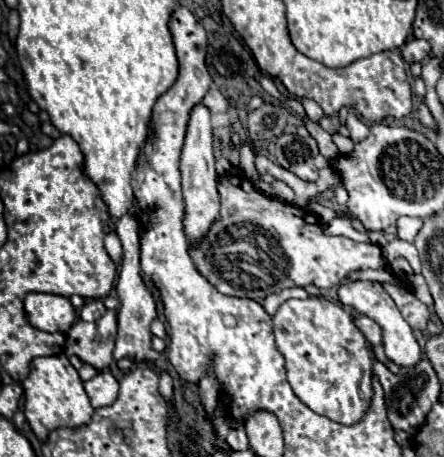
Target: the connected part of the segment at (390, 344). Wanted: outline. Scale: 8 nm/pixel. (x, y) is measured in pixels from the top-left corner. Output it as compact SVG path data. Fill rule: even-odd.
M350 282L350 284L342 284L338 288L338 296L340 296L340 302L344 306L350 306L354 308L356 312L372 318L374 322L378 322L378 326L382 328L382 344L384 344L384 350L386 350L386 356L390 360L394 360L398 366L404 366L404 368L410 368L410 366L416 366L420 362L420 356L422 356L422 350L412 334L412 328L410 324L402 318L400 310L396 308L394 300L390 298L390 294L382 288L380 282Z

